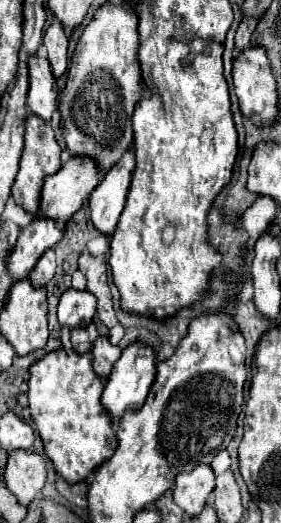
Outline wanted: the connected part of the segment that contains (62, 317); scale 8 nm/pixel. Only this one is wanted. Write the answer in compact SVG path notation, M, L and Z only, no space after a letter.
M69 288L59 298L59 306L57 306L59 324L67 328L87 326L95 316L95 306L97 306L97 298L93 294L89 294L87 290L79 292Z

